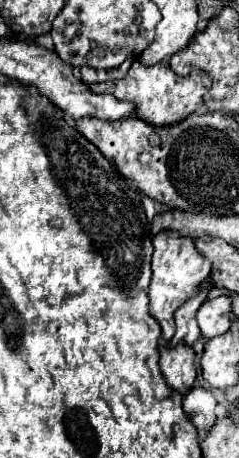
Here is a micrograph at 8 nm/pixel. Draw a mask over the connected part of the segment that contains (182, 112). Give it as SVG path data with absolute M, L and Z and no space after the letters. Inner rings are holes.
M126 61L120 67L108 69L108 71L92 69L92 71L88 71L86 79L88 79L90 91L94 91L94 93L110 93L116 99L132 101L136 105L134 117L144 119L150 125L162 127L162 125L174 125L182 119L186 119L190 113L194 113L198 109L204 93L210 89L210 77L198 69L190 71L190 75L186 75L186 77L180 77L180 75L174 75L174 71L170 69L170 65L166 61L150 65L150 67L142 65L140 61L134 61L130 67L130 63L132 61ZM108 77L118 77L118 81L108 81ZM120 77L124 77L124 79L120 79ZM98 81L106 81L106 83L98 83Z

